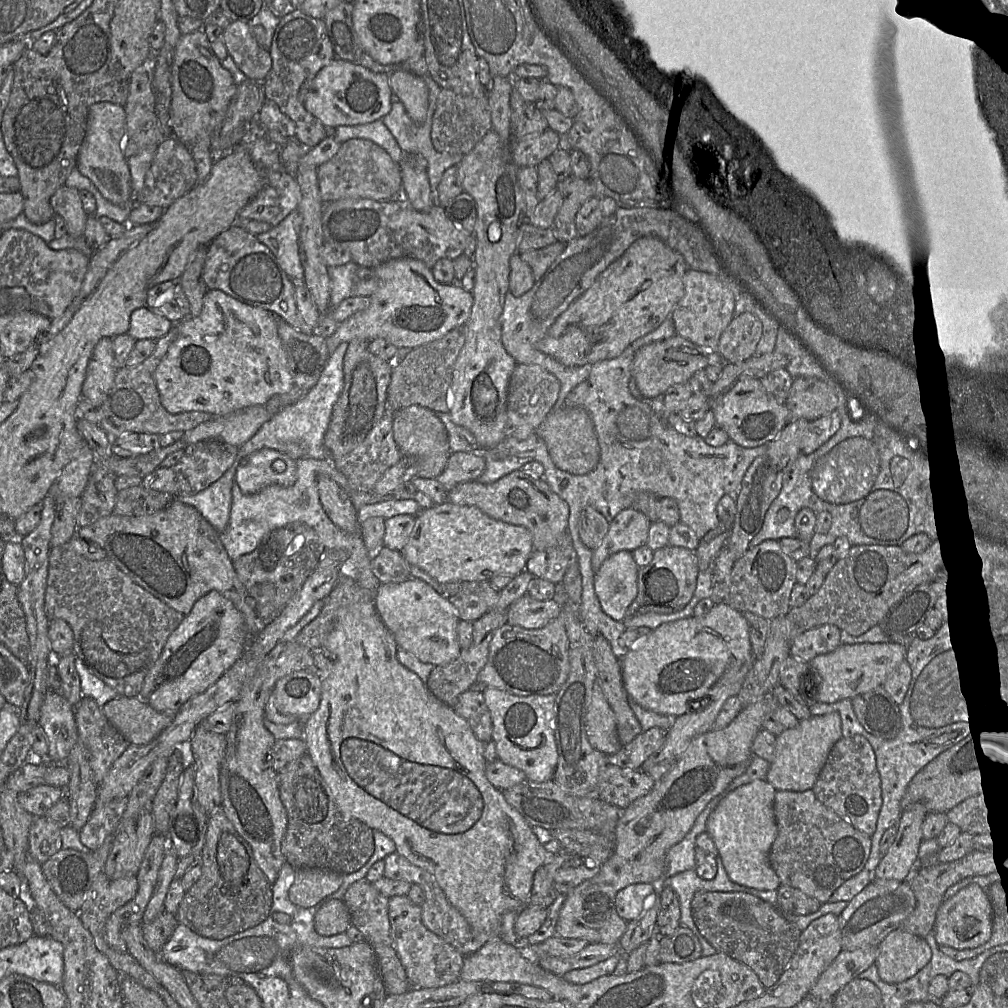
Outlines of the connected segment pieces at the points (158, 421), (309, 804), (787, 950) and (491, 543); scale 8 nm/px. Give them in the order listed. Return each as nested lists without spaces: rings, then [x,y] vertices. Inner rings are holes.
[[[177,325],[167,335],[157,340],[154,352],[146,360],[136,366],[124,365],[117,370],[113,386],[102,404],[104,416],[100,426],[110,435],[110,438],[127,432],[158,435],[172,431],[187,432],[213,417],[211,414],[202,411],[171,414],[161,403],[154,374],[176,338]]]
[[[308,753],[287,764],[277,774],[280,798],[288,819],[282,841],[286,862],[295,869],[326,869],[342,875],[361,869],[375,851],[373,830],[340,811]]]
[[[698,891],[693,897],[691,910],[693,921],[701,935],[717,952],[725,953],[752,969],[765,989],[776,984],[798,947],[801,931],[787,921],[778,908],[752,894]]]
[[[449,500],[434,504],[431,508],[421,509],[415,516],[415,524],[402,552],[406,561],[417,566],[438,583],[487,581],[494,577],[507,575],[515,577],[525,570],[527,561],[533,552],[532,536],[521,526],[494,520],[473,506],[460,506]]]

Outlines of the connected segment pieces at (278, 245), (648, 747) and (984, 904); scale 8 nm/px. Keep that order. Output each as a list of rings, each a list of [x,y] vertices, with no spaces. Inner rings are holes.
[[[295,210],[271,230],[256,235],[270,249],[281,268],[293,281],[304,281],[304,269],[298,250],[301,225],[302,215]]]
[[[657,727],[642,732],[618,752],[608,755],[608,764],[619,768],[641,769],[644,761],[662,747],[666,732],[667,730]]]
[[[970,884],[941,903],[936,912],[933,933],[939,945],[972,949],[991,938],[992,926],[993,908],[988,895],[978,884]]]

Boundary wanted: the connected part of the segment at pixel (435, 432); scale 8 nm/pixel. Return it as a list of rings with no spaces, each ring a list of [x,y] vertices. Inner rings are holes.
[[[419,405],[401,408],[393,414],[393,417],[393,434],[399,450],[404,456],[416,456],[421,460],[417,476],[437,479],[452,454],[443,422],[434,411]]]

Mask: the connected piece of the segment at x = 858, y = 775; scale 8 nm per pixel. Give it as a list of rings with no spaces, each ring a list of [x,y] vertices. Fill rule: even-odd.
[[[861,736],[840,738],[812,788],[817,799],[858,831],[871,837],[882,805],[881,781],[876,758],[869,741]]]

